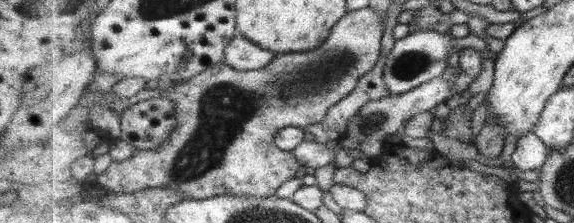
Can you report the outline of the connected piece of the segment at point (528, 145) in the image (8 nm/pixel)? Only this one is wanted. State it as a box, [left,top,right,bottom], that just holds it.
[513,132,551,171]

